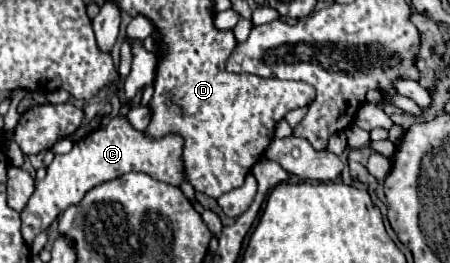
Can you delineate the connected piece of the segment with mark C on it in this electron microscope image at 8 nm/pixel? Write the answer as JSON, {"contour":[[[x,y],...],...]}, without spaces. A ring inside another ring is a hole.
{"contour":[[[114,117],[106,127],[96,129],[82,141],[74,143],[72,151],[66,155],[54,155],[54,161],[46,167],[44,181],[36,183],[36,191],[32,193],[30,201],[26,203],[26,209],[20,211],[22,227],[20,233],[26,243],[32,243],[32,239],[46,231],[50,223],[70,205],[78,205],[86,191],[92,187],[118,179],[124,173],[136,171],[146,173],[152,179],[164,181],[168,185],[180,185],[184,181],[184,165],[182,165],[182,149],[184,139],[178,135],[166,135],[162,139],[150,139],[146,133],[134,129],[128,121],[128,117]]]}

